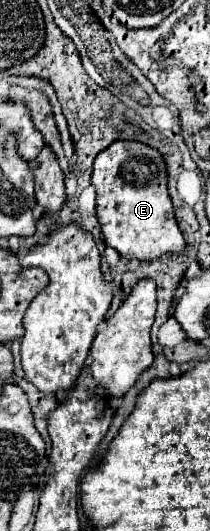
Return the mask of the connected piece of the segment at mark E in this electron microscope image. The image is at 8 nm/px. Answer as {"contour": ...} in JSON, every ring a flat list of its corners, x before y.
{"contour":[[123,140,113,142,109,148,105,148,99,154,99,158,95,158,91,184,97,190,97,218,103,230,103,240,107,246,115,248,123,258,155,260,163,254,173,254,183,250,185,240,175,222,173,204,167,194,167,166,155,148,149,148,141,142,123,142]]}

